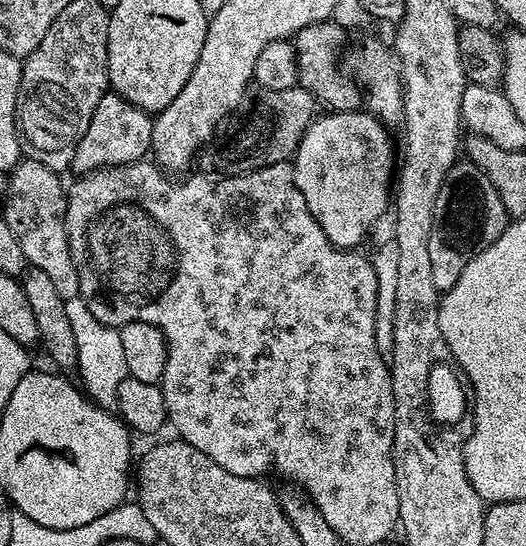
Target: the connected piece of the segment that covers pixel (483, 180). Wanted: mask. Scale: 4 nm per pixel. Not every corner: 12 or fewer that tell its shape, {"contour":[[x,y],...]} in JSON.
{"contour":[[469,159],[436,195],[428,256],[439,294],[505,231],[508,214]]}

